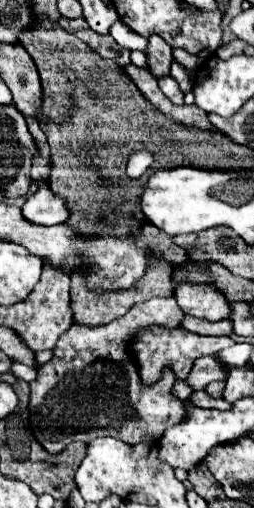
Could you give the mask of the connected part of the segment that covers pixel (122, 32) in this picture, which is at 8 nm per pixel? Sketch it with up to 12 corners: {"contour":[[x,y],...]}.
{"contour":[[121,19],[109,34],[123,48],[146,51],[148,40]]}

